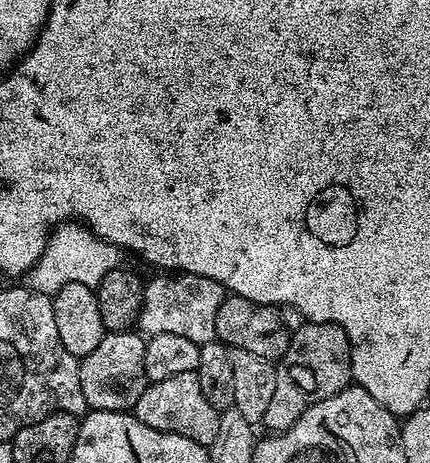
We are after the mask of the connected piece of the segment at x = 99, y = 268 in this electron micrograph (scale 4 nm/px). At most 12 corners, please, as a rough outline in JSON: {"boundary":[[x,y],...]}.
{"boundary":[[78,221],[52,229],[32,290],[95,288],[120,269],[119,247]]}

